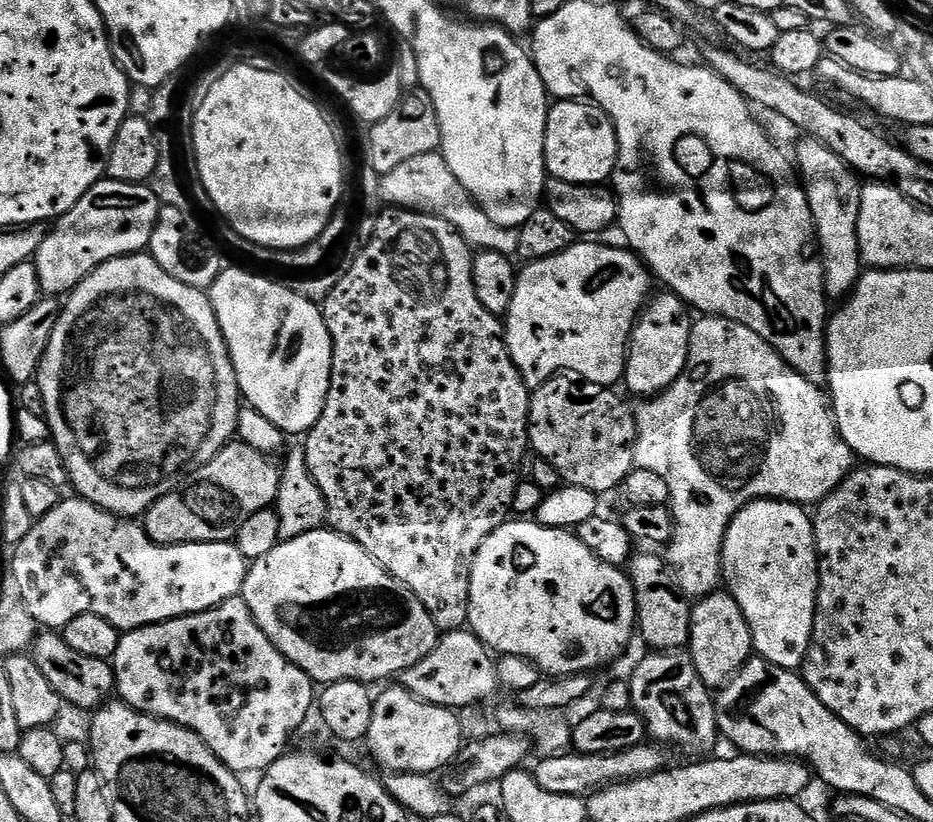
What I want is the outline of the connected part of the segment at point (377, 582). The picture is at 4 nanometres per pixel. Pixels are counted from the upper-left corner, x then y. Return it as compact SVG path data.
M327 527L314 530L310 534L302 534L302 538L281 540L274 546L274 550L270 550L270 554L262 554L262 558L251 561L244 579L242 599L246 602L254 622L262 630L262 634L266 634L266 638L270 638L272 645L287 660L294 662L294 666L301 668L320 686L343 680L356 680L359 684L372 686L375 685L375 680L388 680L391 676L392 679L399 677L400 673L406 671L410 666L422 662L426 658L426 654L435 650L438 643L438 629L434 618L428 613L426 606L422 606L422 602L418 602L415 594L406 586L402 586L402 582L395 580L385 568L378 566L378 562L374 562L374 558L370 558L370 554L366 554L366 550L362 550L362 546L358 546L350 538L339 536L338 533Z

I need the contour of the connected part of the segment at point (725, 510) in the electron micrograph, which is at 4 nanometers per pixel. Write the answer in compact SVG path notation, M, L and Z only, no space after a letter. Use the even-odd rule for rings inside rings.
M705 315L697 319L692 326L690 342L688 343L688 357L682 374L669 386L665 392L657 396L645 399L640 409L634 412L634 464L642 470L650 470L659 474L666 486L670 486L670 507L672 509L672 541L667 544L666 563L668 571L676 579L676 587L688 598L699 598L708 596L717 591L722 584L722 573L720 571L720 555L722 554L722 542L730 522L747 504L754 500L788 500L792 504L801 506L812 506L826 499L844 477L847 476L848 451L843 438L836 431L836 425L832 419L829 401L825 393L820 392L813 381L807 380L802 374L792 369L783 358L750 326L742 326L733 320L727 320L721 316Z

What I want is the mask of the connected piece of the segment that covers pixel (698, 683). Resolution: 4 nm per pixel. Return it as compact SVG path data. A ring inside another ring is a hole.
M687 651L647 653L649 656L630 675L632 708L644 720L647 735L657 745L681 744L696 754L708 754L718 741L716 702L713 693L696 673Z

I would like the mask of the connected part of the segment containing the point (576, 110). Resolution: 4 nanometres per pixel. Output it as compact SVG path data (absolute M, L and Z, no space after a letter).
M557 99L549 107L544 143L544 167L553 180L604 186L612 179L618 158L618 138L612 120L597 104Z

